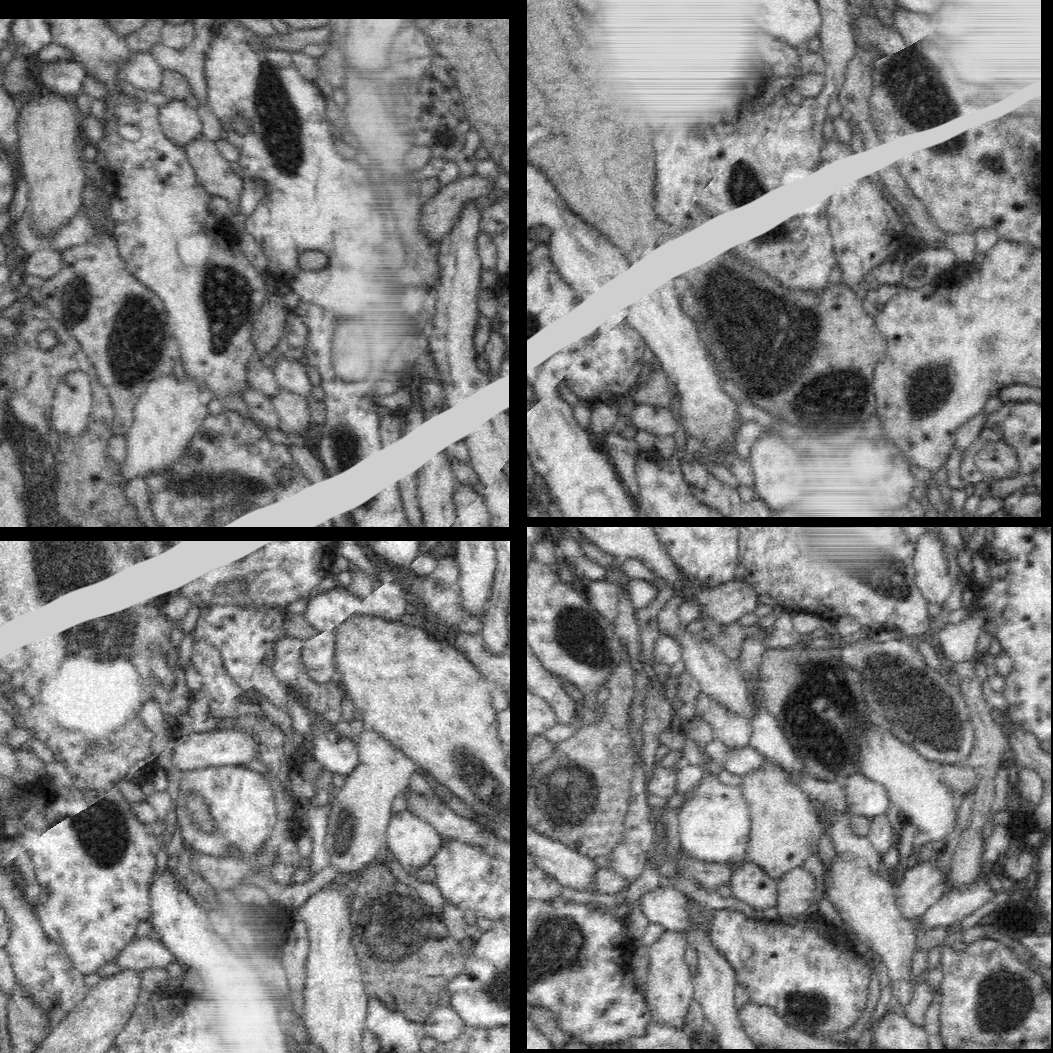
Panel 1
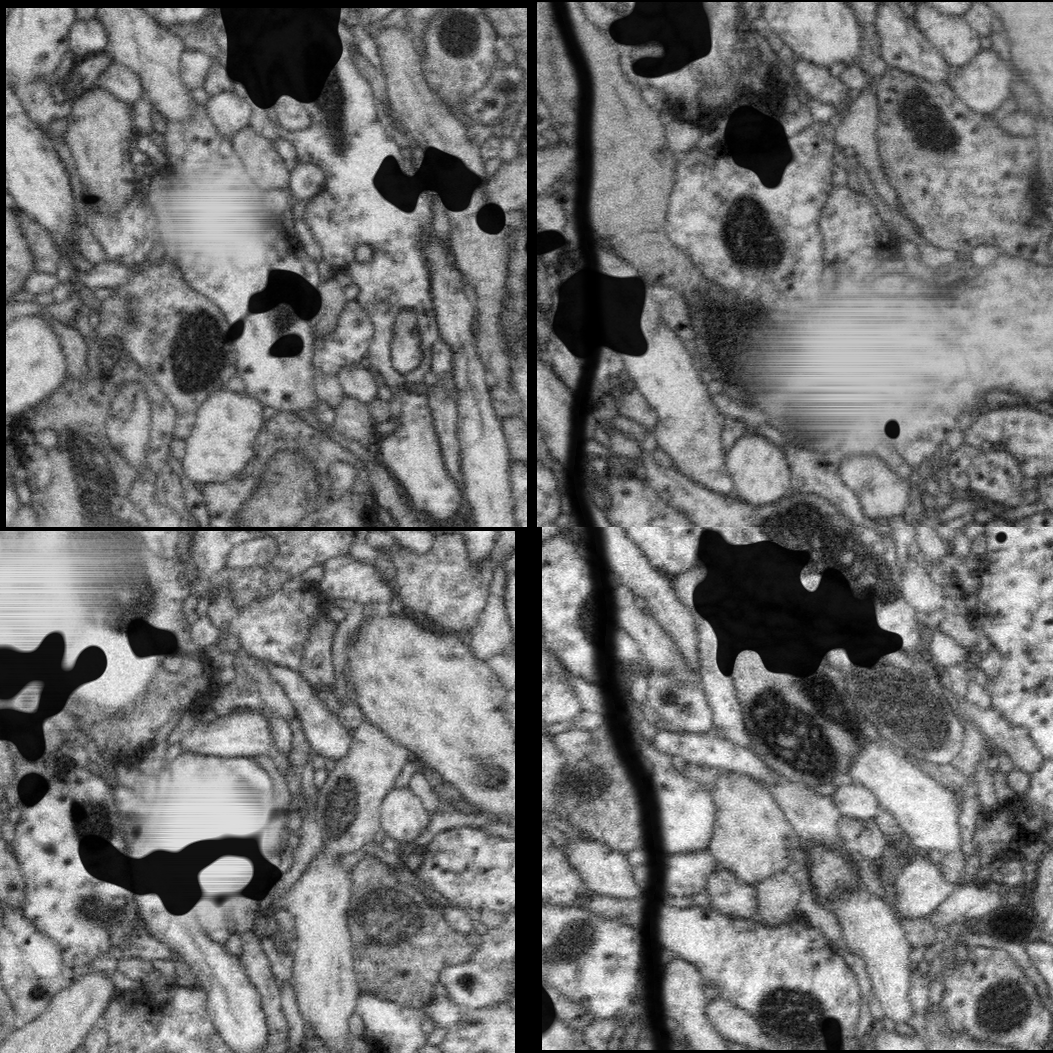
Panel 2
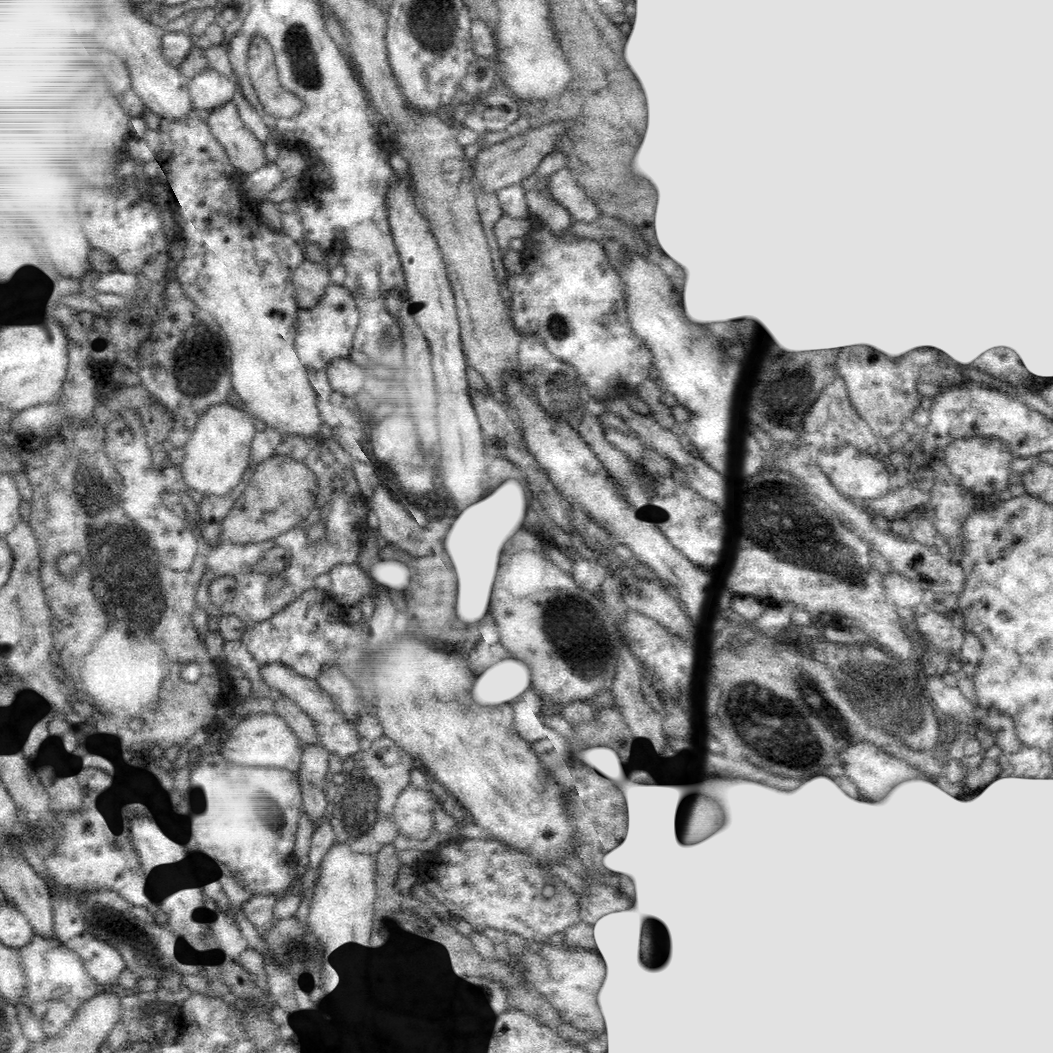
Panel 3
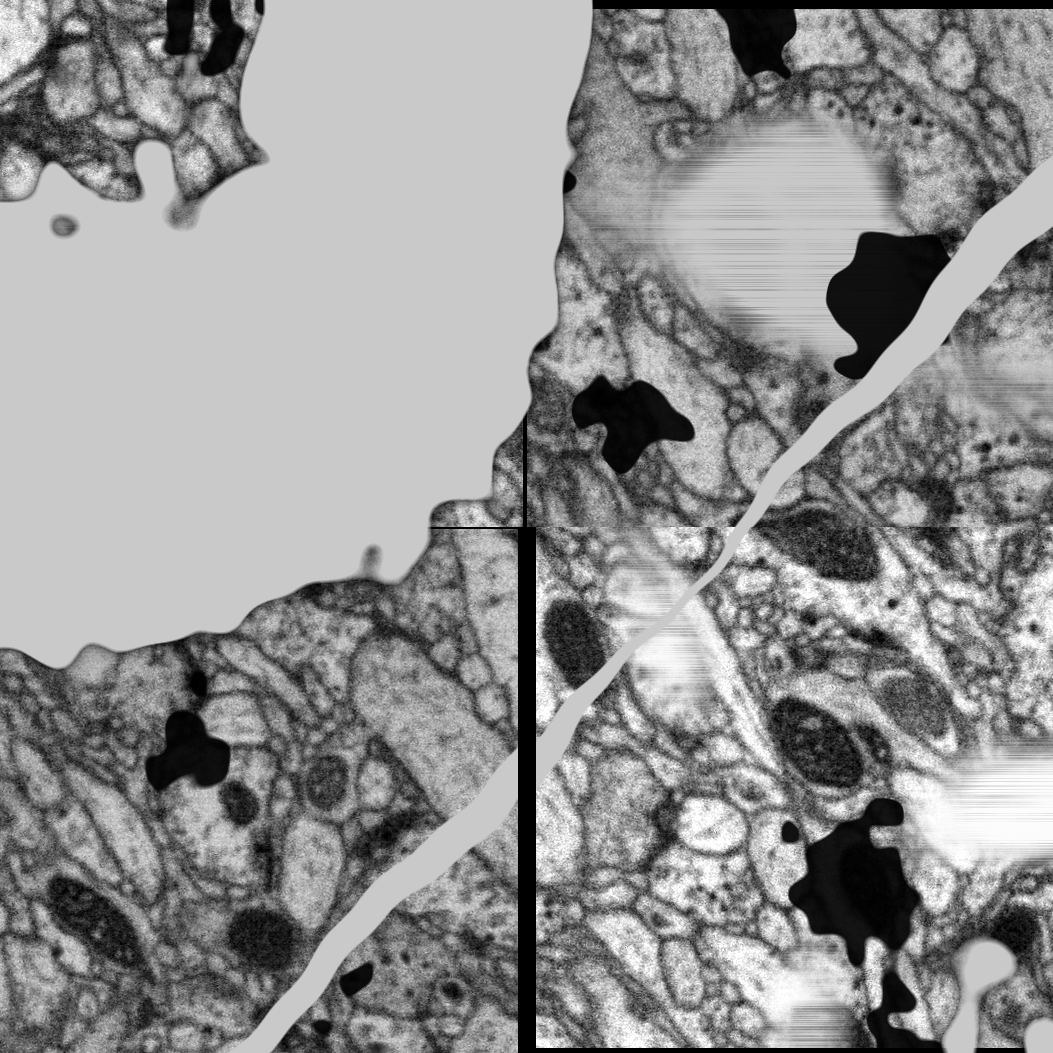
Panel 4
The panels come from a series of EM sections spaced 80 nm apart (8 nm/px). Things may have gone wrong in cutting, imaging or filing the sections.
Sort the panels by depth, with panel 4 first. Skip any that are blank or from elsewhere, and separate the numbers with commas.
4, 3, 2, 1

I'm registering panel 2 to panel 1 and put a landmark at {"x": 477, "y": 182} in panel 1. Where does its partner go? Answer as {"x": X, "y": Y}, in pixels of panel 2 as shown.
{"x": 543, "y": 158}

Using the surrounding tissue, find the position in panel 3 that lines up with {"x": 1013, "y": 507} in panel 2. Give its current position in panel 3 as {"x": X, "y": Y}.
{"x": 991, "y": 492}

